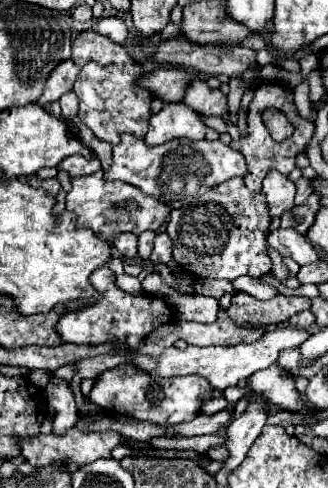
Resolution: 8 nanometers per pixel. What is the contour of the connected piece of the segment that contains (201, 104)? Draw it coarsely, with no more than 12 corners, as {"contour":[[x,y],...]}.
{"contour":[[191,80],[183,102],[207,116],[223,116],[227,98],[205,80]]}

